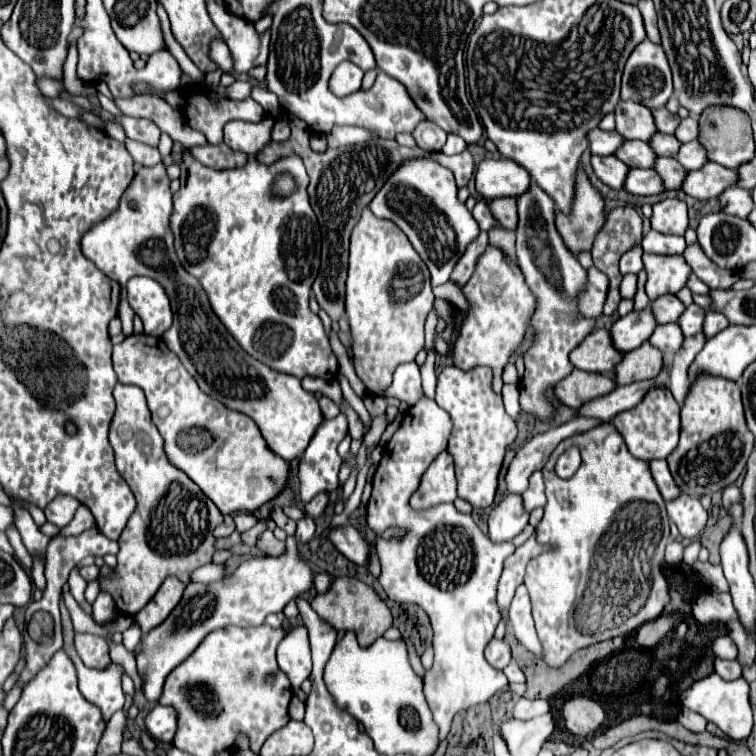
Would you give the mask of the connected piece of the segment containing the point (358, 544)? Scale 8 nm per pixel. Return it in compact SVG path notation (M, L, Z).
M342 525L330 533L330 541L334 547L352 563L360 567L368 567L370 561L370 545L360 535L360 531L352 525Z

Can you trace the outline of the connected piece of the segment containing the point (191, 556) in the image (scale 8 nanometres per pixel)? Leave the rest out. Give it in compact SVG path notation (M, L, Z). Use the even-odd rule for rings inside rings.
M118 383L114 399L116 413L110 425L110 445L116 453L116 469L130 485L138 507L118 539L118 565L108 575L100 575L98 583L100 591L112 595L120 613L134 615L154 597L166 577L174 575L188 585L194 569L212 563L216 553L214 529L222 525L224 517L182 471L166 463L162 437L150 419L144 391Z

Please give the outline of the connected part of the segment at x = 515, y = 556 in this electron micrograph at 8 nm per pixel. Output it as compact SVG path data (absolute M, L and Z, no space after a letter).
M534 535L522 545L518 547L506 561L504 561L504 573L500 577L500 585L498 585L498 607L500 607L500 613L506 621L506 627L508 631L512 633L512 627L510 627L510 617L508 617L508 611L510 611L510 603L512 603L512 597L514 597L514 591L518 585L522 585L524 581L524 569L528 565L528 561L542 553L542 547L538 547Z

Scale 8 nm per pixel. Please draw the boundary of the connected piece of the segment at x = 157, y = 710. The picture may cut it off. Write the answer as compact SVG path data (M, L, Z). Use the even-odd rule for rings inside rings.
M156 705L146 717L146 731L156 741L172 743L172 737L174 737L174 731L176 731L174 709L172 707L164 707L164 705Z

